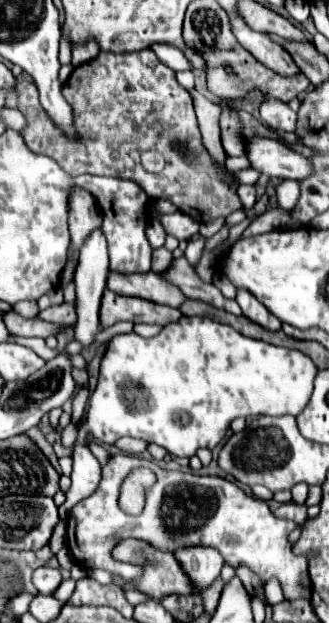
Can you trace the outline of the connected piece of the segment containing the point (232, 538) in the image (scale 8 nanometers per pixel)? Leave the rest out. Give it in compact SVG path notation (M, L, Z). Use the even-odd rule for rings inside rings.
M124 453L112 455L104 465L102 475L104 477L98 489L72 507L70 515L76 523L70 523L68 517L68 549L80 567L104 569L124 579L142 577L140 565L122 563L112 557L114 545L128 537L146 541L166 553L176 553L178 549L186 547L212 547L222 553L226 565L232 569L238 569L240 565L248 567L262 579L264 585L270 579L278 579L286 599L294 601L310 597L310 587L304 585L304 579L308 577L309 558L292 555L292 547L288 543L288 533L304 525L274 517L262 499L248 497L236 483L230 483L222 477L166 471L148 459ZM138 467L152 469L158 481L146 493L146 507L142 515L132 517L118 507L118 497L124 479Z

